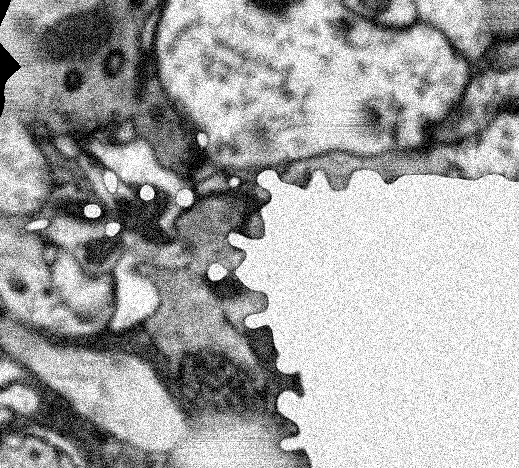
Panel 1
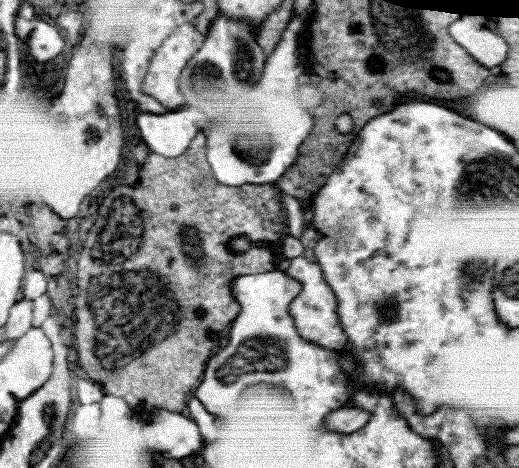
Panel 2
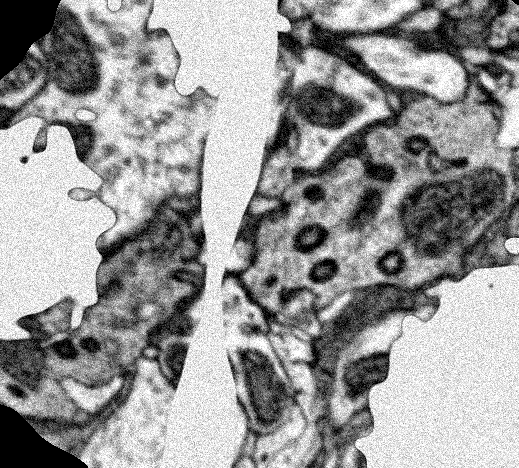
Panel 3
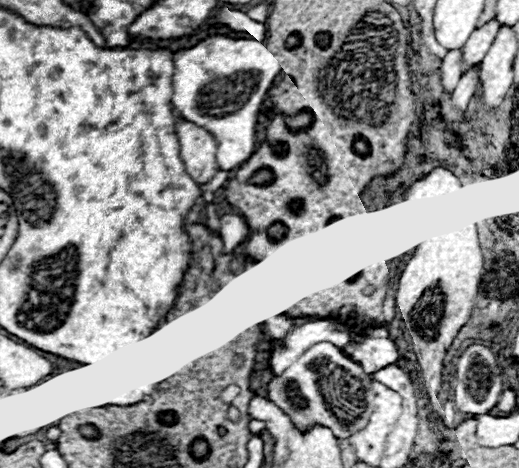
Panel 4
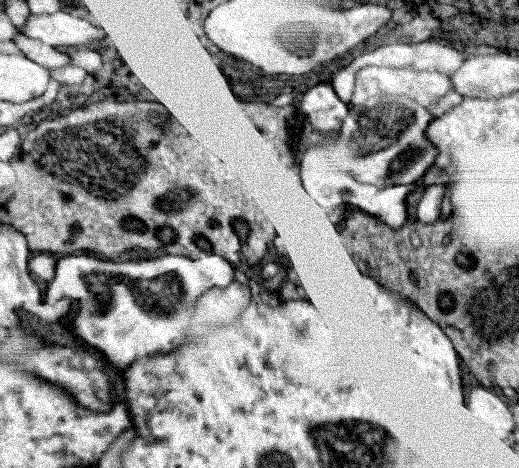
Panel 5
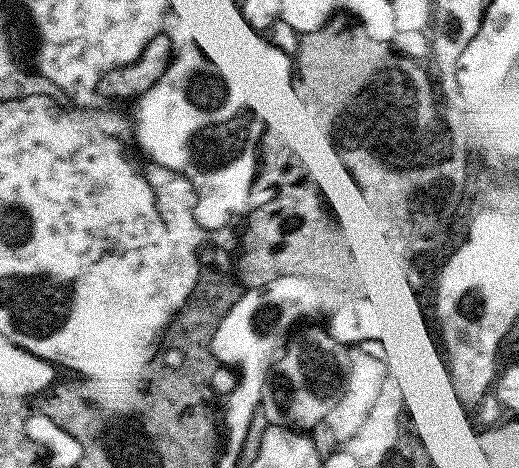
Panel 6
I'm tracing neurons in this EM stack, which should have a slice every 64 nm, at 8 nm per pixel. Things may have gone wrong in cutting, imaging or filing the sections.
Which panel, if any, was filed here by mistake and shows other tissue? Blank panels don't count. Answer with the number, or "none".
none

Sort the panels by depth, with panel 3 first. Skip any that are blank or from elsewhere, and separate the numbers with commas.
3, 4, 5, 6, 2, 1

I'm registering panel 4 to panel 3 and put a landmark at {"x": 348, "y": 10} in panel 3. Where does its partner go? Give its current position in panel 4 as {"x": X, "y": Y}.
{"x": 190, "y": 2}

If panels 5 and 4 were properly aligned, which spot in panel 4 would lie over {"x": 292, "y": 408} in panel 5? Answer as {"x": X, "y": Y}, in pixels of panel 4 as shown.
{"x": 97, "y": 235}

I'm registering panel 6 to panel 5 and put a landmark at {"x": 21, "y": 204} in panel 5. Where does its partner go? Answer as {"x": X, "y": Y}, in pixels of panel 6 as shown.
{"x": 340, "y": 35}

